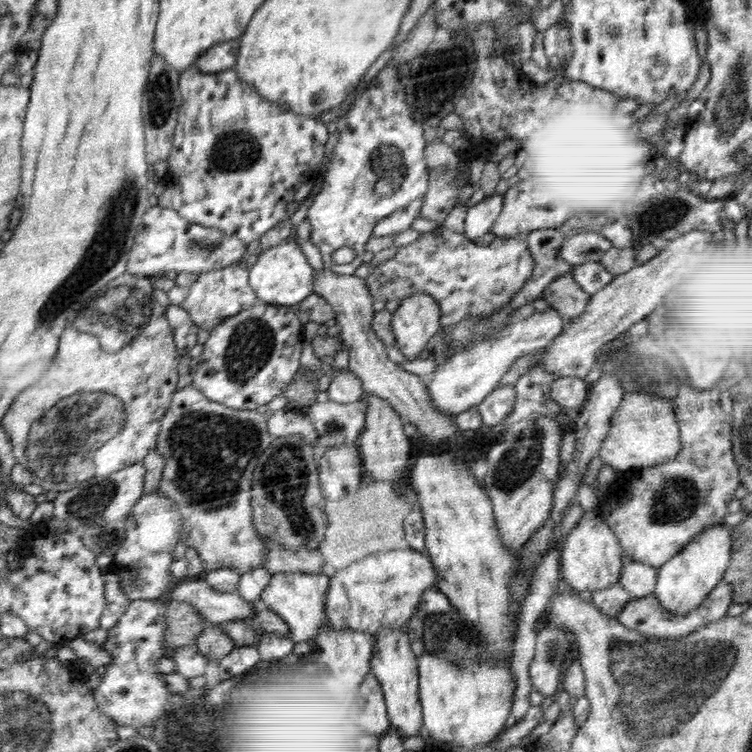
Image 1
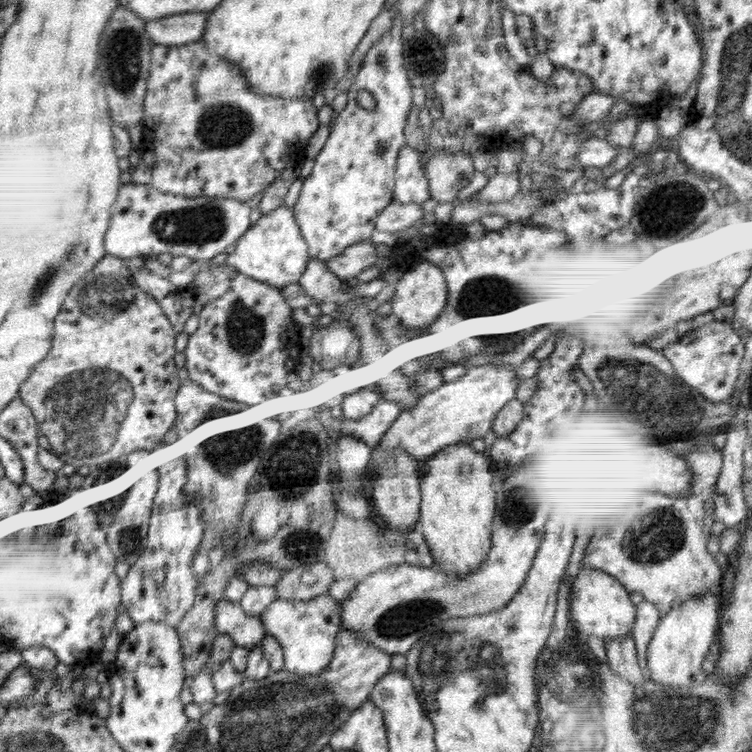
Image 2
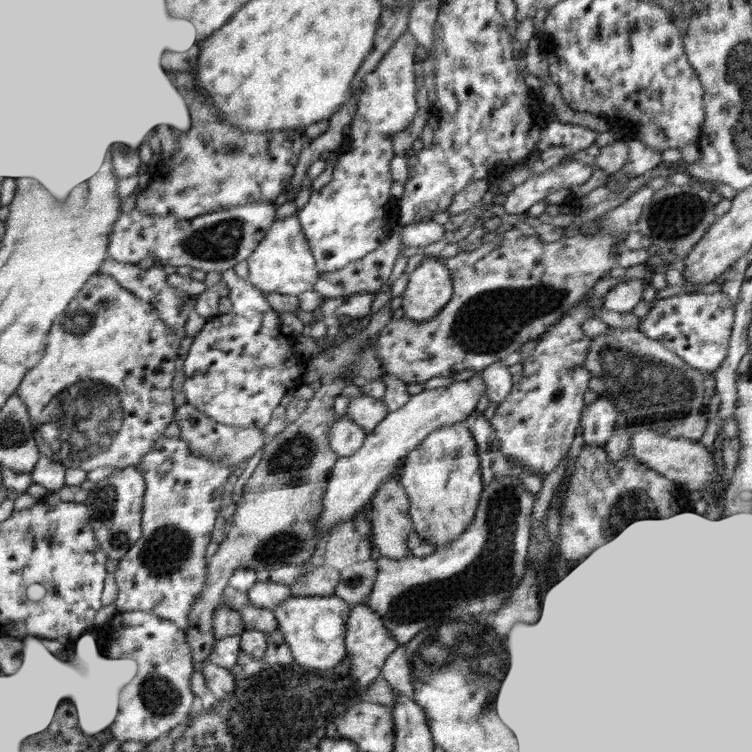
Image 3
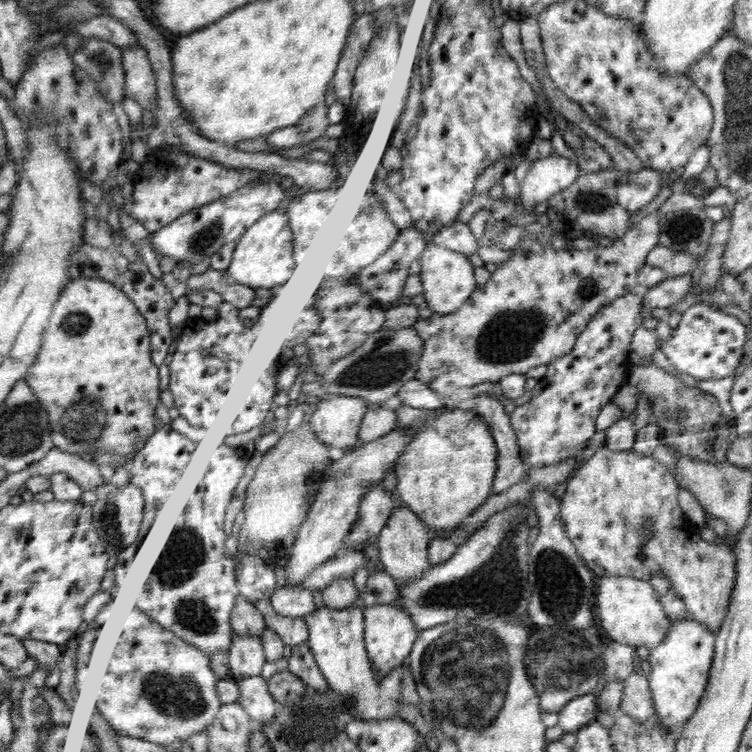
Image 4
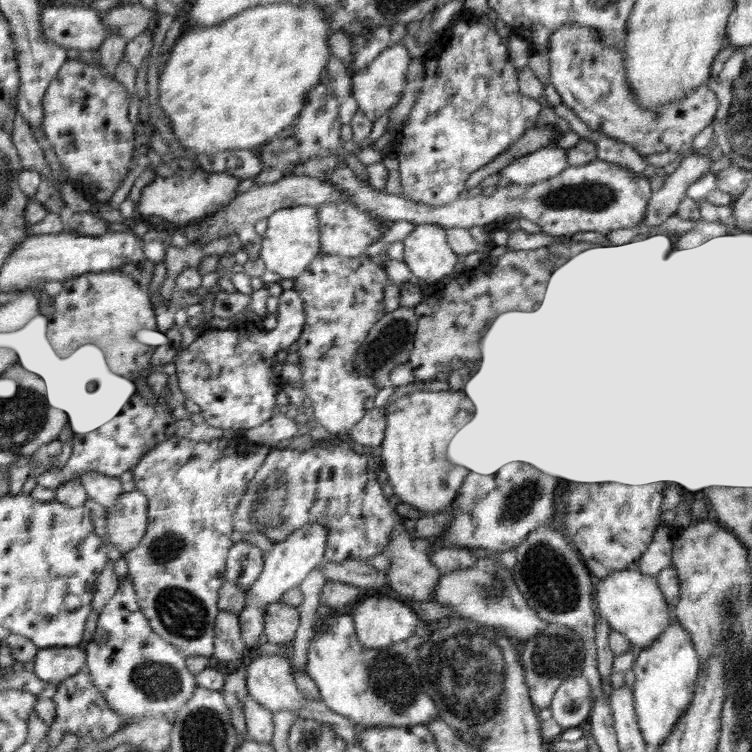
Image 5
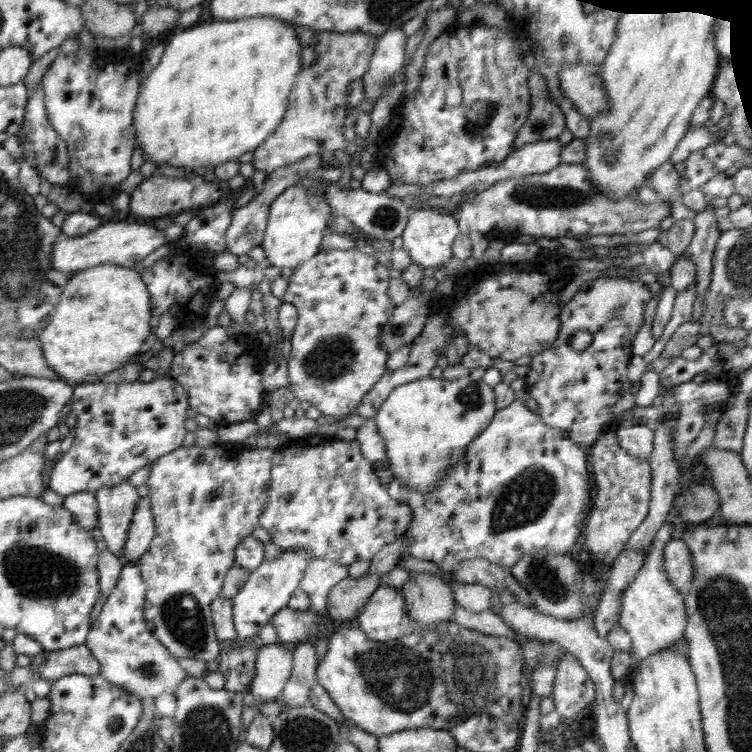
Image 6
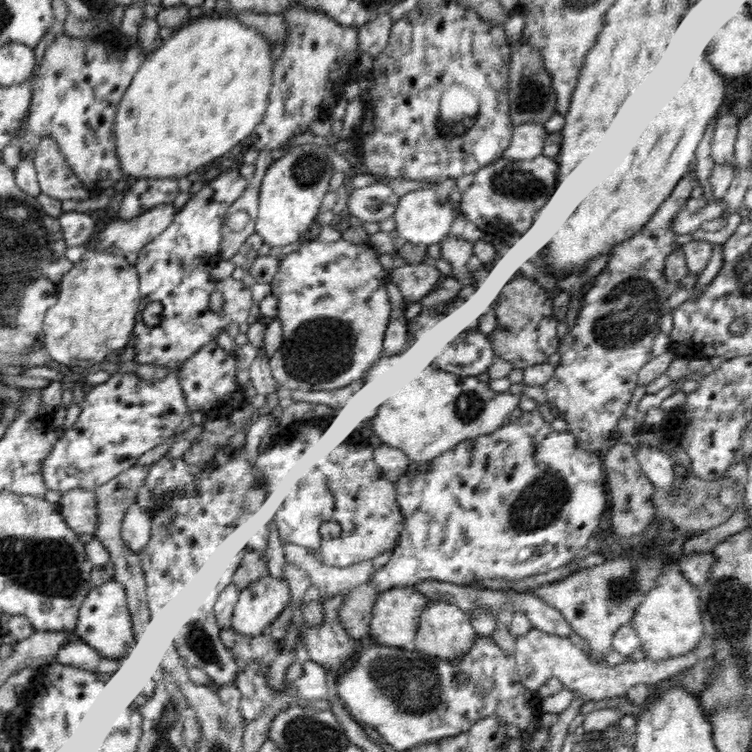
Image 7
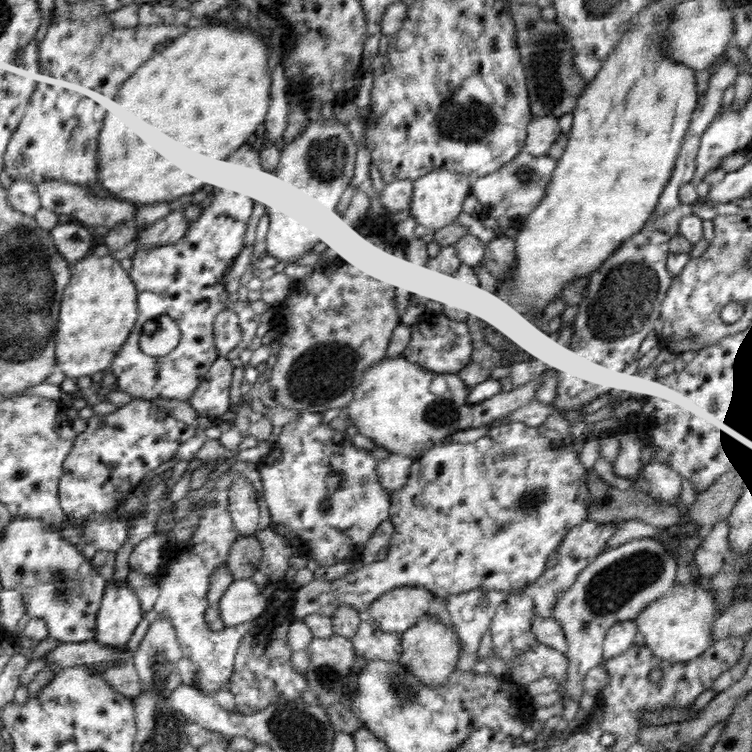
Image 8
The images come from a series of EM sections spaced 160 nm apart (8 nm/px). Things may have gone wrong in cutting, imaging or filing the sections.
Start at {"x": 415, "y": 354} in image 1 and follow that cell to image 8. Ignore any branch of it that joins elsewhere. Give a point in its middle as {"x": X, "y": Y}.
{"x": 437, "y": 199}

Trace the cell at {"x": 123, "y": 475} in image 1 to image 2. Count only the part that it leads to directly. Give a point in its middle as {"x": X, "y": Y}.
{"x": 125, "y": 502}

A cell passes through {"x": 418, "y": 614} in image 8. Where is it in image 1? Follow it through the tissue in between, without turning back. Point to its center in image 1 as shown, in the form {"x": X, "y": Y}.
{"x": 222, "y": 731}

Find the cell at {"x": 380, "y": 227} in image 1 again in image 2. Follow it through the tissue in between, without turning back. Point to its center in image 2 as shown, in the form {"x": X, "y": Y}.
{"x": 411, "y": 186}

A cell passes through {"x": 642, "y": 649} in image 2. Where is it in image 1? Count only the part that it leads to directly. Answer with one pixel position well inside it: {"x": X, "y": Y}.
{"x": 638, "y": 579}

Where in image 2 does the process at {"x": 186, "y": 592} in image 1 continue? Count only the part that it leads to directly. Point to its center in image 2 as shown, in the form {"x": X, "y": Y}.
{"x": 229, "y": 619}

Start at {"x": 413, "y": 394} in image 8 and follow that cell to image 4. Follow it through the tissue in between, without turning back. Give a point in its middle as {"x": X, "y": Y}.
{"x": 448, "y": 475}

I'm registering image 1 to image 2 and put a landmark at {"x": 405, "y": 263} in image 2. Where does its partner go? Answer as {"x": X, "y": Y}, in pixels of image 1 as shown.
{"x": 403, "y": 276}

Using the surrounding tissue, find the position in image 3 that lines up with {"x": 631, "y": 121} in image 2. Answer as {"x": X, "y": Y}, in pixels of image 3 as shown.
{"x": 637, "y": 137}

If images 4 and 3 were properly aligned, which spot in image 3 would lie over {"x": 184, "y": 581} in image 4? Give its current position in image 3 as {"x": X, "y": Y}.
{"x": 172, "y": 575}

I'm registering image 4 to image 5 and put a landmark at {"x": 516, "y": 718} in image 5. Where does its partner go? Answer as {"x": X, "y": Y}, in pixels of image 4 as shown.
{"x": 515, "y": 721}

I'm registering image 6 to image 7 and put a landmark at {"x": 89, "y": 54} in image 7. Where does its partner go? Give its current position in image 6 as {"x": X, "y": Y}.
{"x": 92, "y": 56}

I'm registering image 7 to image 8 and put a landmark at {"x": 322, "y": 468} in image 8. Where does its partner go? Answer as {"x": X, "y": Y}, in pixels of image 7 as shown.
{"x": 333, "y": 459}

